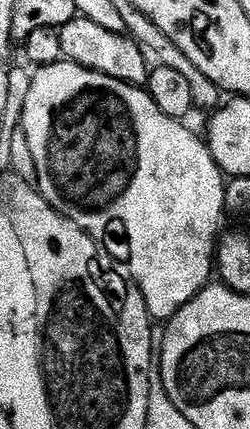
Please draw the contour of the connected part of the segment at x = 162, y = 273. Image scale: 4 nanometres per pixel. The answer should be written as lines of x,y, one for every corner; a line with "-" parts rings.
62,61
52,63
35,70
35,81
31,81
31,93
27,93
27,105
23,109
20,128
25,131
27,146
31,149
31,161
34,163
34,173
37,174
35,186
43,198
58,211
59,214
71,220
97,242
98,247
106,256
114,259
116,266
127,276
134,287
141,291
143,301
149,310
149,317
154,321
168,321
183,309
204,287
210,286
215,275
215,252
219,242
221,215
225,210
226,176
213,160
206,140
201,139
193,131
185,128
186,124
179,119
167,117
159,105
150,97
148,90
132,87
129,83
119,81
115,77
107,77
107,73
99,73
95,69
87,69
78,63

